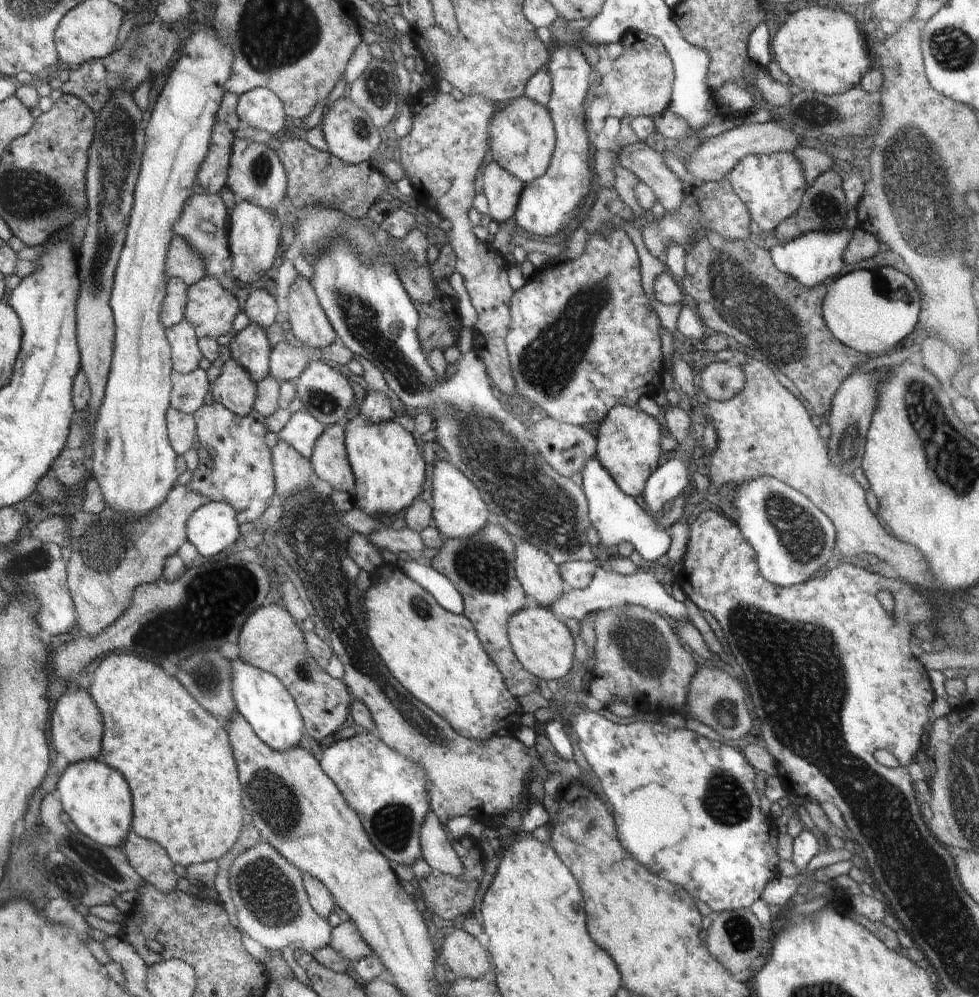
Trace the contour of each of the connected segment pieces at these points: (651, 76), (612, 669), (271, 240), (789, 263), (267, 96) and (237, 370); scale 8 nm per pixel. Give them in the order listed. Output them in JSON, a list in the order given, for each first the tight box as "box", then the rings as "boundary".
[{"box":[602,31,673,120],"boundary":[[[628,31],[620,40],[624,52],[612,60],[610,72],[604,76],[602,87],[608,93],[611,108],[609,115],[622,120],[624,115],[633,118],[661,113],[669,108],[673,89],[673,64],[658,37],[642,31]]]},{"box":[586,605,700,720],"boundary":[[[628,605],[596,611],[594,629],[596,634],[596,664],[590,687],[586,688],[602,704],[627,702],[643,712],[658,712],[667,718],[680,720],[687,709],[689,684],[692,676],[699,673],[700,661],[678,638],[673,622],[638,605]]]},{"box":[228,200,284,282],"boundary":[[[238,200],[228,220],[228,240],[233,275],[236,280],[250,282],[258,280],[272,268],[272,262],[279,253],[280,231],[284,221],[278,222],[276,212],[268,211],[247,200]]]},{"box":[766,226,854,287],"boundary":[[[846,226],[831,231],[806,231],[791,241],[779,242],[771,239],[766,246],[778,270],[799,280],[805,287],[813,287],[826,278],[834,278],[844,268],[843,254],[853,232],[854,230],[847,229]]]},{"box":[237,87,287,135],"boundary":[[[256,87],[239,95],[237,115],[243,126],[250,126],[274,135],[282,130],[287,114],[282,101],[266,87]]]},{"box":[211,359,257,415],"boundary":[[[234,359],[226,361],[211,388],[213,400],[235,415],[250,414],[257,395],[257,382]]]}]

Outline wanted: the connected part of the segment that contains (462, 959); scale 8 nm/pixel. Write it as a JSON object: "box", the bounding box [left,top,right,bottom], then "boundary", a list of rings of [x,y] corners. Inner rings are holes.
{"box":[440,927,488,979],"boundary":[[[460,927],[446,931],[440,949],[444,962],[457,977],[482,979],[488,970],[487,950],[475,936]]]}

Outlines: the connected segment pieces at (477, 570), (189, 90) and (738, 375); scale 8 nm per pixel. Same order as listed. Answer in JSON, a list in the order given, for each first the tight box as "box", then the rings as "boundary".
[{"box":[429,518,540,698],"boundary":[[[491,518],[487,526],[476,535],[470,535],[466,539],[445,539],[443,547],[429,563],[447,576],[461,594],[464,603],[463,615],[474,625],[486,654],[502,673],[510,694],[520,698],[538,691],[540,679],[519,663],[507,633],[511,616],[526,606],[527,594],[515,573],[515,546],[511,536]]]},{"box":[88,27,233,518],"boundary":[[[202,27],[191,32],[157,98],[150,120],[145,124],[144,158],[138,175],[137,194],[134,195],[133,214],[129,216],[129,236],[121,252],[116,281],[113,283],[111,305],[113,319],[116,321],[116,343],[112,368],[105,388],[105,398],[98,410],[90,438],[93,452],[88,467],[90,475],[99,482],[107,506],[134,518],[136,514],[141,518],[164,503],[180,476],[176,469],[177,453],[169,440],[168,431],[174,371],[172,348],[165,332],[166,326],[161,323],[160,312],[164,308],[168,291],[168,252],[169,244],[175,237],[174,226],[186,208],[187,199],[194,194],[192,188],[198,182],[198,171],[212,147],[213,128],[218,122],[217,112],[233,63],[229,42],[219,39],[214,27]]]},{"box":[696,361,745,401],"boundary":[[[714,361],[704,370],[696,372],[700,378],[702,392],[709,399],[725,401],[736,396],[745,385],[745,374],[739,364],[727,361]]]}]

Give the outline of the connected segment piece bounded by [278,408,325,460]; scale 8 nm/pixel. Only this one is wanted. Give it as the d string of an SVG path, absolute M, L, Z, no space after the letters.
M306 409L292 413L290 420L279 431L279 438L310 460L315 442L323 433L325 426L319 423Z

